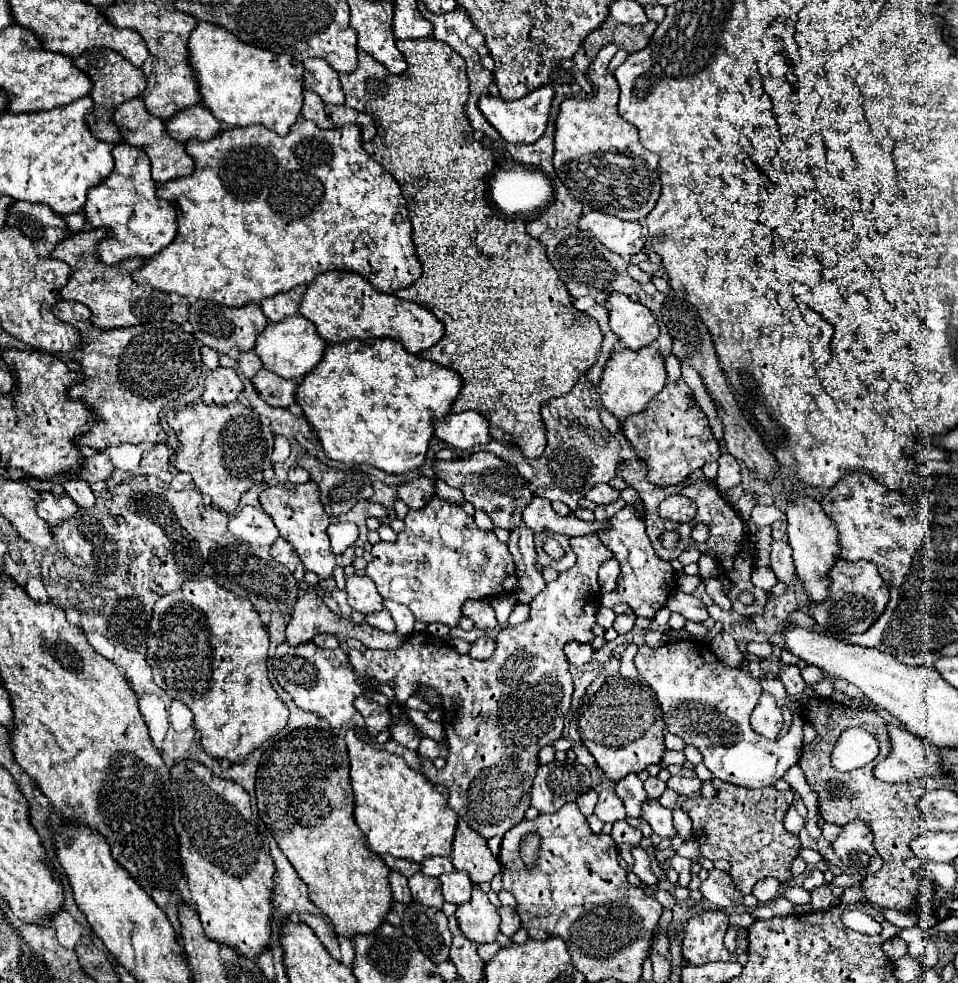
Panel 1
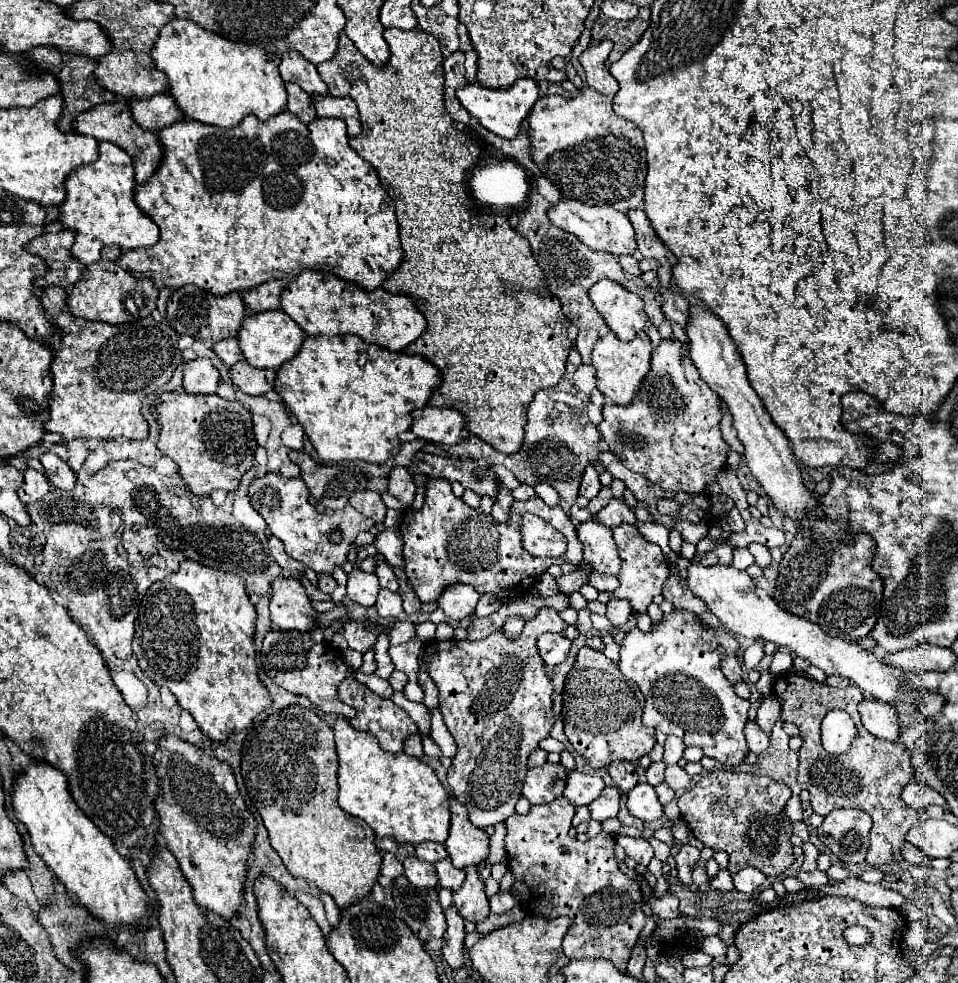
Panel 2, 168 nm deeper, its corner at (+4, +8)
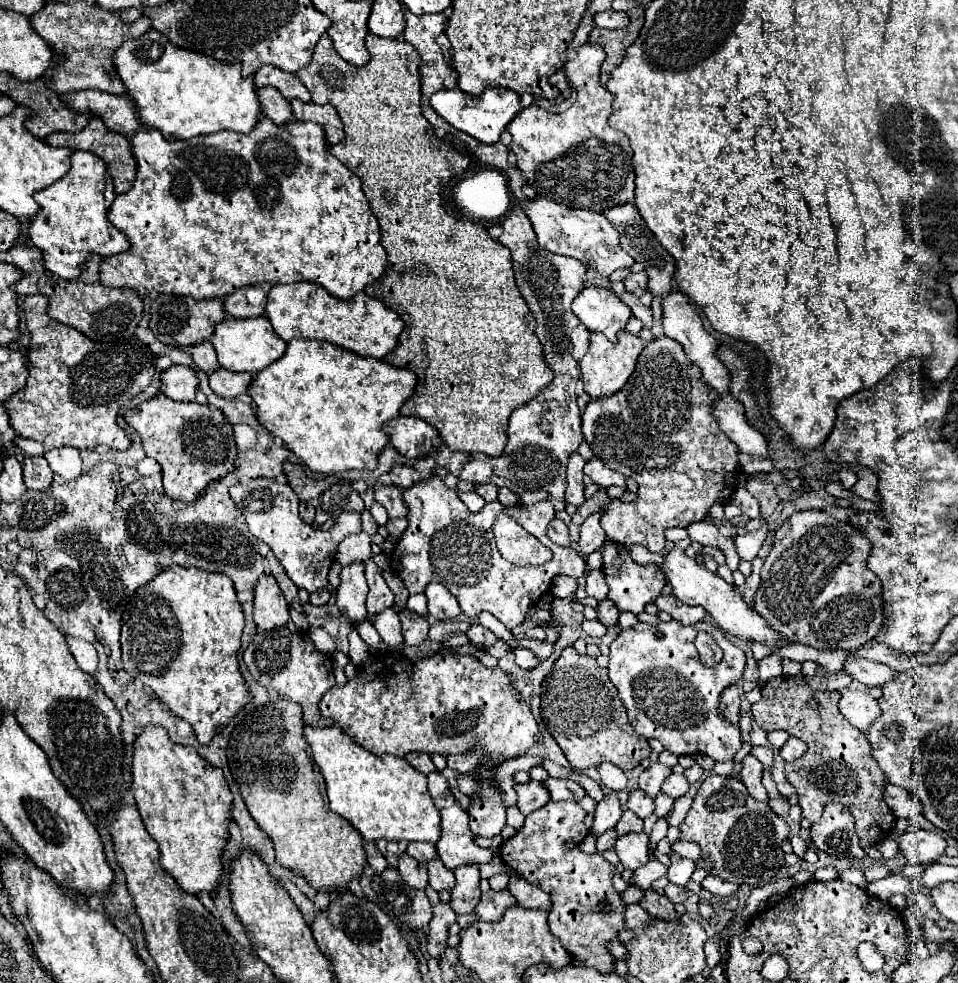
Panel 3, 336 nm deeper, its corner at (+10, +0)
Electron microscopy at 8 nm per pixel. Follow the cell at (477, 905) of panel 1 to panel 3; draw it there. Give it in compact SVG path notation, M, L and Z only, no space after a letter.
M460 866L454 870L456 886L450 894L450 906L456 914L472 914L476 904L480 902L480 888L478 888L478 866Z

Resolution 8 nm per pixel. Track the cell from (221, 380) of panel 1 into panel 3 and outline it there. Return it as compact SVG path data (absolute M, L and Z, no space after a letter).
M172 366L162 372L162 392L178 402L192 402L198 392L198 374L190 366Z

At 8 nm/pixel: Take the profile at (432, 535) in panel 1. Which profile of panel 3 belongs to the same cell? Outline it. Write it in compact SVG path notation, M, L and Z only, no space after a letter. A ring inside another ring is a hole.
M430 476L406 488L404 500L408 504L410 524L392 552L392 568L410 594L420 594L430 582L440 582L460 600L460 608L466 616L476 618L480 612L488 610L508 630L512 630L524 622L526 612L540 600L542 594L548 592L554 576L560 574L572 578L584 576L586 560L580 558L576 550L558 546L547 536L548 524L554 518L554 508L550 500L532 506L516 504L512 508L506 508L500 502L490 502L480 512L474 514L458 498L458 492L448 490L438 476ZM502 512L514 518L554 552L550 564L520 568L500 556L494 542L492 524L496 514Z

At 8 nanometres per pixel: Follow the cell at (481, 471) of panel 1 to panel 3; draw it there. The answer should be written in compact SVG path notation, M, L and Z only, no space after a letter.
M394 466L392 470L390 470L390 476L392 476L392 484L396 484L398 488L408 488L408 486L412 486L412 484L416 484L418 480L422 480L422 478L428 478L428 476L432 476L432 474L436 474L434 470L428 470L428 472L418 472L416 468L412 468L412 466Z

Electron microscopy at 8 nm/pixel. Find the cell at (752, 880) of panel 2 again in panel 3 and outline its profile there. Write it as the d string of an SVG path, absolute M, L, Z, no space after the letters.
M708 874L708 876L702 880L702 888L708 890L710 894L714 894L714 896L722 896L722 898L734 896L734 894L740 890L738 884L734 884L734 882L726 882L726 880L722 880L720 876L712 876L712 874Z

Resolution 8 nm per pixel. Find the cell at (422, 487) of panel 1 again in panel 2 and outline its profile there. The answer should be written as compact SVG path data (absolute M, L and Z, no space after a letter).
M394 466L390 476L388 476L388 492L400 500L400 504L404 508L412 506L414 496L416 496L416 484L412 480L412 474L408 472L408 468L402 466Z

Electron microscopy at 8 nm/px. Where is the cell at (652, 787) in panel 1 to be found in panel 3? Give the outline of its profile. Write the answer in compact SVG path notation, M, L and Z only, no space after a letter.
M654 762L648 770L644 770L644 772L640 774L640 778L638 778L640 788L642 788L650 798L656 798L656 796L660 794L660 786L662 786L664 778L670 776L670 772L672 772L672 770L670 770L668 766L664 766L664 764L660 764L660 762Z

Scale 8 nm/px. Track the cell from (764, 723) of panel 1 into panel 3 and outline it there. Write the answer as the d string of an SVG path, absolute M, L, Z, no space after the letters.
M748 754L744 760L742 760L742 772L740 772L740 780L746 784L748 792L760 802L768 802L768 793L762 784L760 784L760 778L762 778L762 762L754 756L754 754Z

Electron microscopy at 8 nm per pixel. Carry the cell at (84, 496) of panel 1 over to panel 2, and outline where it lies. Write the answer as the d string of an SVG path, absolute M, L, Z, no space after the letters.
M46 452L40 456L40 462L44 466L44 476L48 478L48 482L52 486L62 488L62 490L74 488L74 472L70 470L70 466L60 456Z

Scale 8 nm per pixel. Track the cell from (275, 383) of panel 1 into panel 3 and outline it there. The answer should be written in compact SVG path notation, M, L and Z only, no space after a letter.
M220 368L210 374L212 390L226 400L234 400L234 398L246 394L250 382L252 382L250 372L232 372L232 370Z

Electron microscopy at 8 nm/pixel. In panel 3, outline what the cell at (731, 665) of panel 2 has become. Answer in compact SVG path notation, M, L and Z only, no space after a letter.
M734 684L724 688L724 692L720 696L720 710L728 720L732 720L732 724L738 724L738 718L740 718L740 694L738 694L738 688Z

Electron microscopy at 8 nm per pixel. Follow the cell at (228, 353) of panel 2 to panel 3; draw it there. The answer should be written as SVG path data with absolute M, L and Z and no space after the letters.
M204 340L204 342L196 344L196 346L190 346L190 354L194 358L194 364L200 370L208 372L208 374L212 374L212 372L216 372L220 368L218 358L216 358L216 352L214 352L212 344L208 344L208 340Z

